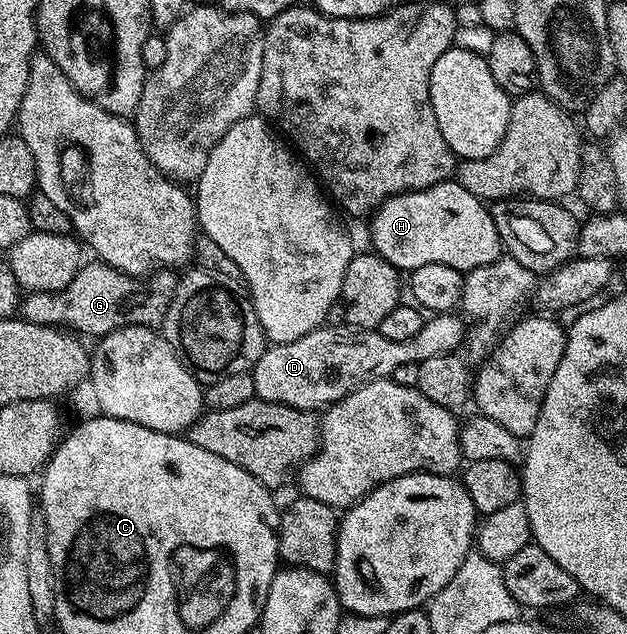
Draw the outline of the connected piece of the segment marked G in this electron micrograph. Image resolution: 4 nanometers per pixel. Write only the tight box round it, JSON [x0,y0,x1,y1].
[20,261,178,337]

